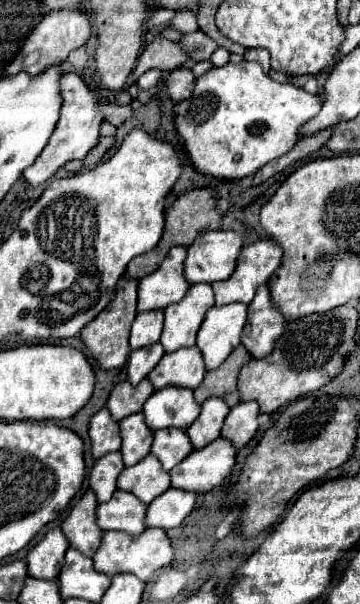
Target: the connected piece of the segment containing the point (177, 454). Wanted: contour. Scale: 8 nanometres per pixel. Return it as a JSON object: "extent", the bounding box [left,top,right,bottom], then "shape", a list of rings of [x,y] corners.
{"extent":[151,428,193,470],"shape":[[[165,428],[165,430],[155,432],[151,454],[155,454],[161,460],[163,470],[175,468],[191,452],[193,452],[193,444],[189,442],[189,436],[185,434],[185,430],[181,430],[181,428]]]}

